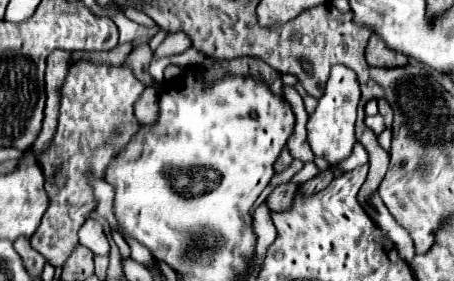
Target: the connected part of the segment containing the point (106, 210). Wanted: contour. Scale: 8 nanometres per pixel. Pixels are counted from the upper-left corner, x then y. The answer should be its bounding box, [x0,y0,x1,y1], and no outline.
[87,171,117,227]

